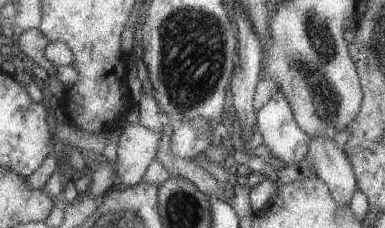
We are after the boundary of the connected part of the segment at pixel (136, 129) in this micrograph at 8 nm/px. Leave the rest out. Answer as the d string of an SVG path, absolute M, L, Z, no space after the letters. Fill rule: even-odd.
M130 124L124 127L118 143L118 156L116 161L117 179L119 182L135 186L142 182L150 161L157 157L158 146L164 133Z

